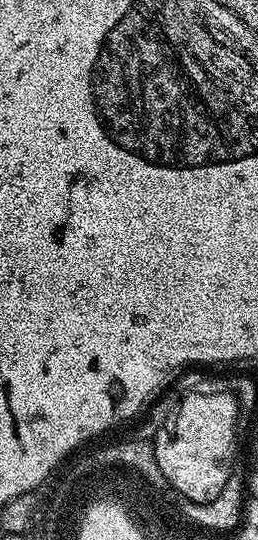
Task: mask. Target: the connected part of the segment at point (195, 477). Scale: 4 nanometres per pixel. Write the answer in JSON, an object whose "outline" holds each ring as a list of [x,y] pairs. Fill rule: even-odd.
{"outline":[[[207,390],[202,393],[183,395],[172,416],[172,428],[173,426],[174,437],[171,440],[158,438],[153,441],[159,468],[171,487],[184,498],[196,503],[207,503],[220,494],[220,490],[224,488],[236,468],[234,466],[234,439],[238,440],[240,436],[237,430],[237,403],[229,391]]]}

